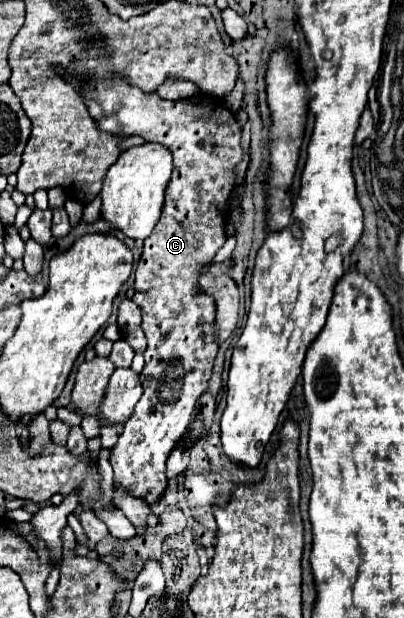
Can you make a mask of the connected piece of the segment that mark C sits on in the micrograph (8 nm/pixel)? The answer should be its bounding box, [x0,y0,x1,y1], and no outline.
[82,74,244,504]

